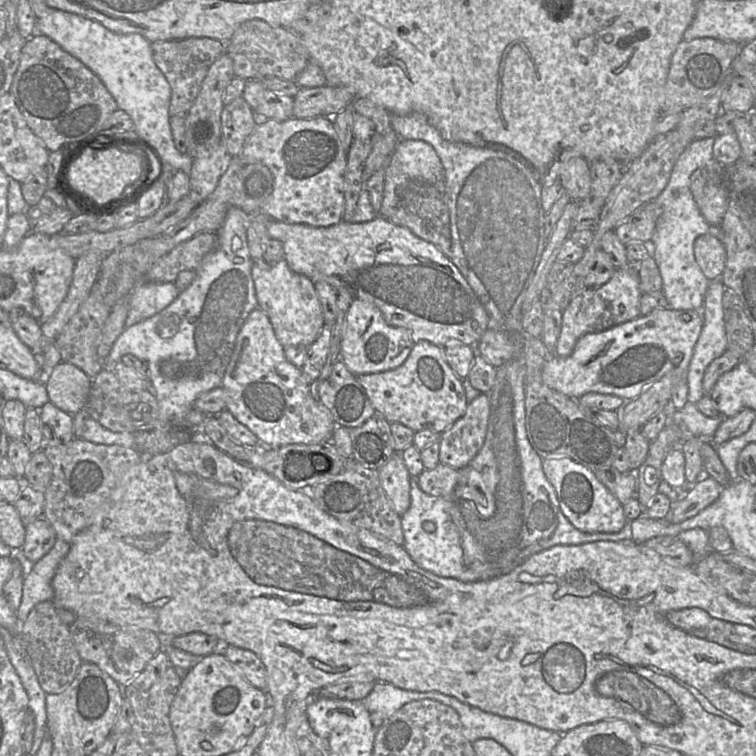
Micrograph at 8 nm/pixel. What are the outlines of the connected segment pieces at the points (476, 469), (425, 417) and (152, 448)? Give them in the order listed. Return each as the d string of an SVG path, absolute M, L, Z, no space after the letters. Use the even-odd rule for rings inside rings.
M523 351L517 354L513 359L509 360L503 366L497 368L495 384L488 392L488 397L490 399L490 417L488 422L486 439L477 455L469 462L467 466L459 470L459 482L451 497L434 497L426 494L423 490L419 488L416 482L416 478L413 478L411 476L411 503L408 510L401 516L401 527L404 537L403 548L408 553L410 558L415 562L415 564L421 569L429 571L440 577L454 578L456 580L467 583L478 582L494 579L505 575L511 570L513 570L517 565L523 562L530 555L548 549L555 545L580 545L584 543L595 542L598 540L611 542L631 540L632 531L630 523L628 522L620 531L615 533L585 533L574 527L561 511L556 492L543 470L544 459L540 457L533 449L527 436L525 410L526 374L527 367L525 358L523 356ZM425 522L434 523L435 530L433 532L426 532L423 527L423 524Z
M427 341L414 343L406 361L398 368L356 377L376 413L414 432L428 429L442 434L464 415L469 403L463 379L447 363L444 348Z
M231 207L217 232L217 247L204 257L192 283L161 312L125 327L111 347L104 369L114 372L116 364L126 354L139 358L147 365L149 381L158 402L157 419L150 422L153 423L154 429L133 433L134 449L140 454L165 453L174 446L194 438L193 430L186 420L187 413L199 395L221 386L237 335L249 314L258 307L251 274L253 259L247 241L247 222L250 215L252 214L246 214L238 207Z

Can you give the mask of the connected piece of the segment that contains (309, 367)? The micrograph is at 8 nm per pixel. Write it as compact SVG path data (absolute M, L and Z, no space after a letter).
M325 323L319 337L307 348L307 359L301 368L310 394L317 400L319 400L318 387L321 383L319 376L330 352L331 337L331 327Z

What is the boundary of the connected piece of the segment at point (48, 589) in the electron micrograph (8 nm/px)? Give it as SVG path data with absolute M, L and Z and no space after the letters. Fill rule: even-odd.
M57 538L52 549L39 561L32 564L32 569L24 580L21 603L16 610L16 616L20 623L28 617L30 611L37 604L52 601L54 596L52 580L69 549L69 543Z

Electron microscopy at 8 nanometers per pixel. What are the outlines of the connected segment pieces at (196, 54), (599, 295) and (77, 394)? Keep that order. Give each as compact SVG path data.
M191 37L180 40L151 43L152 57L171 88L170 116L186 115L193 105L210 66L224 52L226 42L208 37Z
M634 266L616 270L609 281L596 289L582 291L562 311L562 326L555 348L556 355L571 355L579 338L586 334L599 333L641 316L642 293Z
M61 361L43 377L42 383L49 401L62 411L74 415L86 406L92 378L77 366Z

